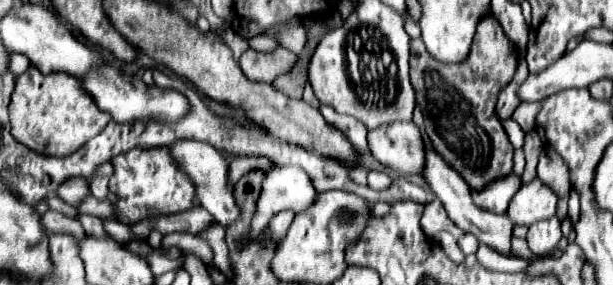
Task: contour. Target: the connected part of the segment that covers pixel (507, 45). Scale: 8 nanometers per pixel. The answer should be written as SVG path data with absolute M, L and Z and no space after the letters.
M483 16L469 58L463 64L443 64L431 58L423 40L411 40L411 86L425 116L425 134L443 160L461 174L471 190L483 190L495 178L505 178L513 168L513 146L495 114L501 88L517 68L517 48L493 16Z

